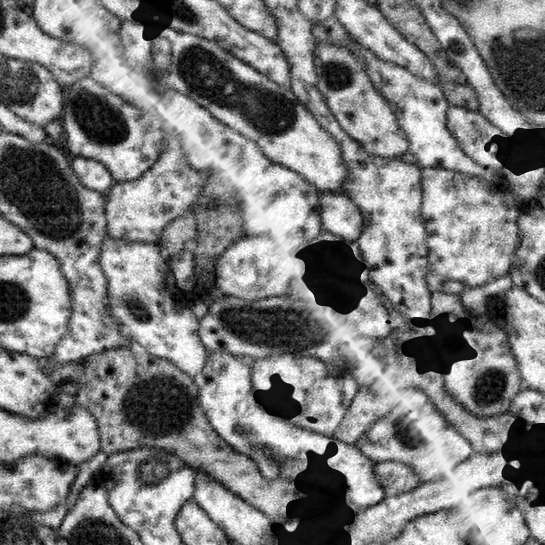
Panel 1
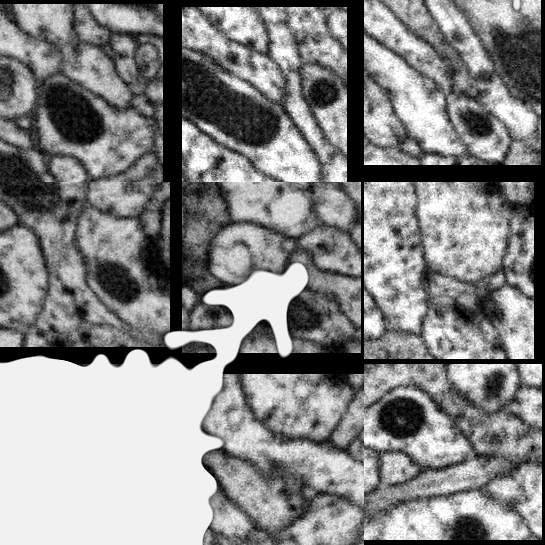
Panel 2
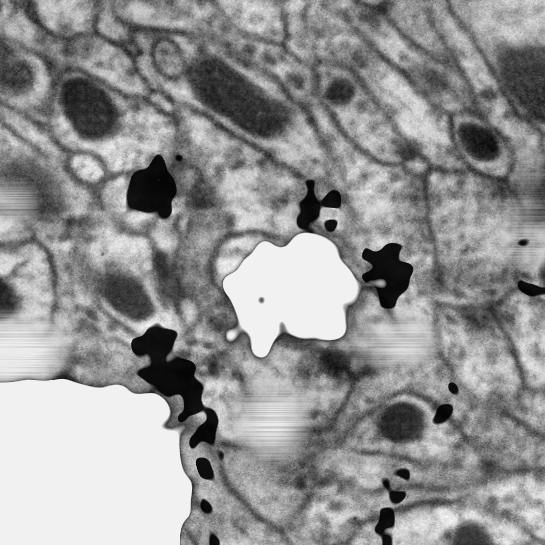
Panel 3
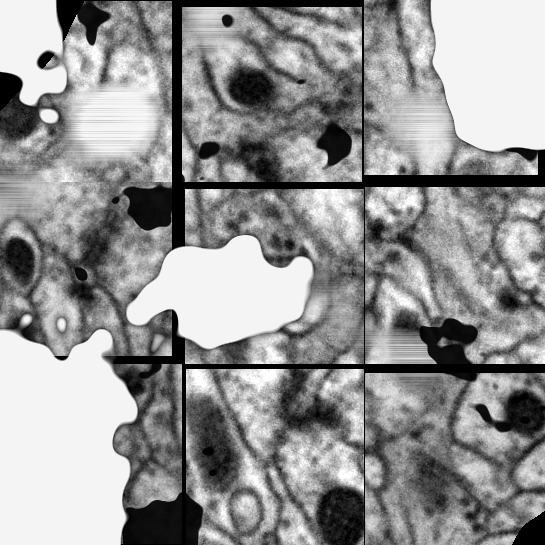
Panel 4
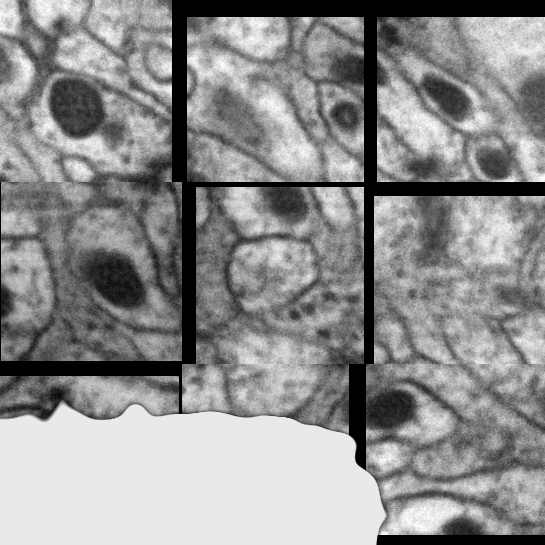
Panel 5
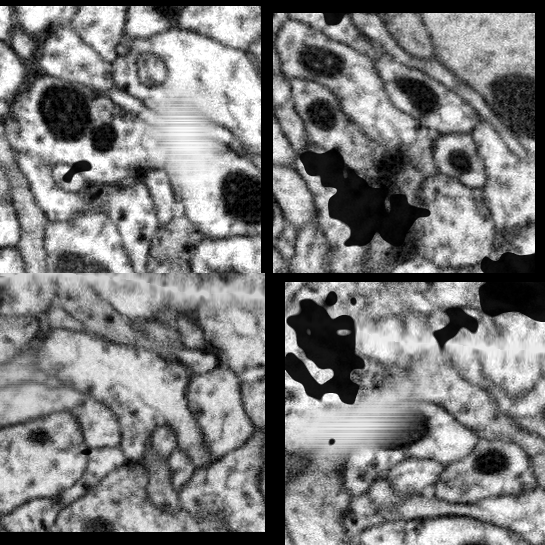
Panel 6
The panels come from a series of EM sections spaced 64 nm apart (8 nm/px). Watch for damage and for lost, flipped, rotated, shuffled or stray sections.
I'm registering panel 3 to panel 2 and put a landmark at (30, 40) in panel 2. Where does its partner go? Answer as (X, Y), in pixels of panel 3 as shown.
(49, 36)

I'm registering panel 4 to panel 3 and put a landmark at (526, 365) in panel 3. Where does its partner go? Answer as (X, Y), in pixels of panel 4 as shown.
(101, 57)

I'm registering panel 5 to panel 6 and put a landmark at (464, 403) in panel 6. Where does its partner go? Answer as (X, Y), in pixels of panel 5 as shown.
(445, 382)

